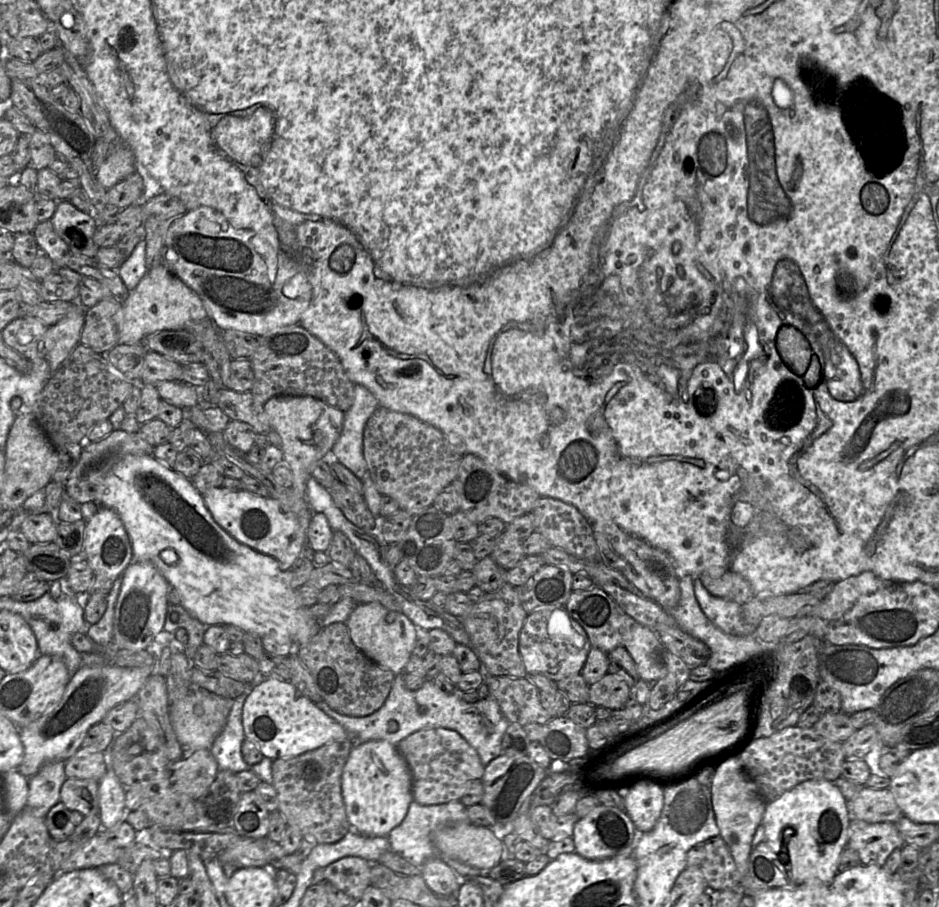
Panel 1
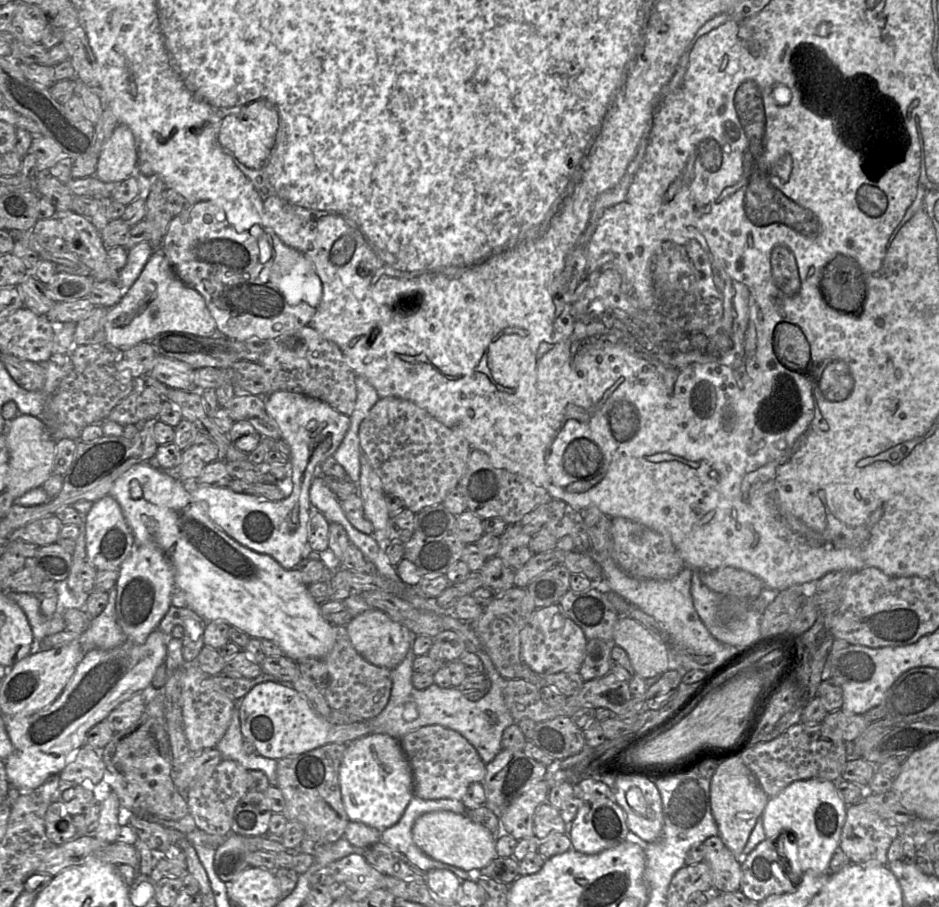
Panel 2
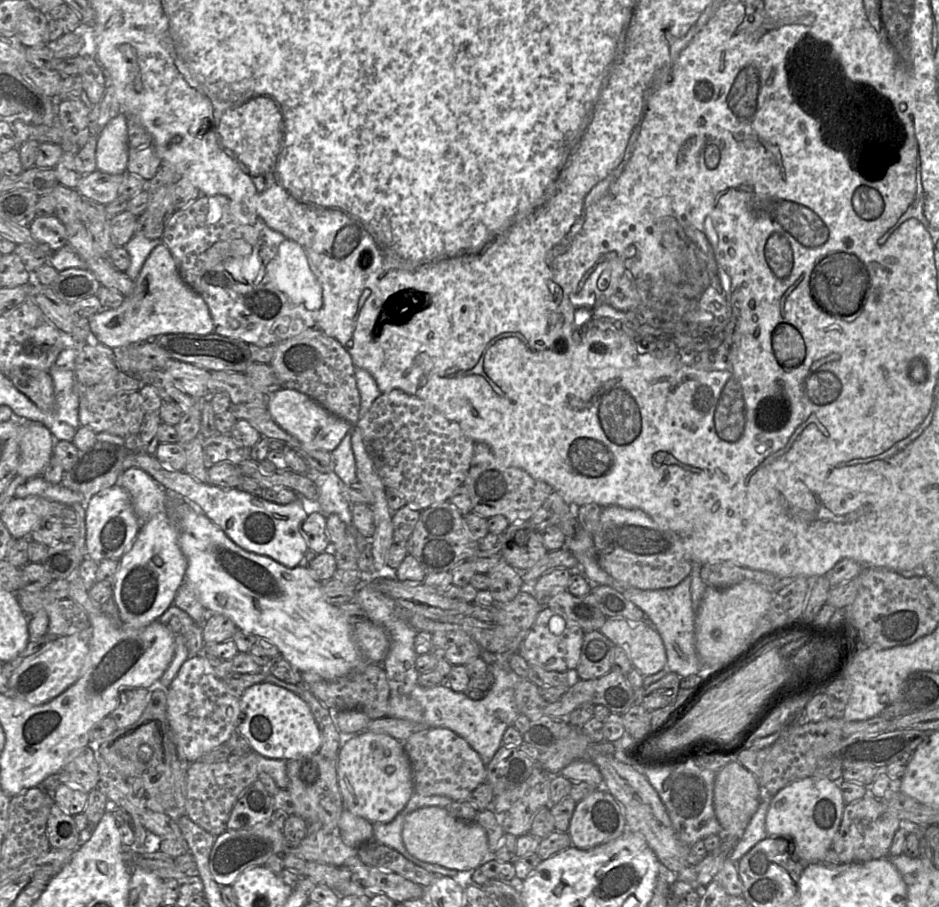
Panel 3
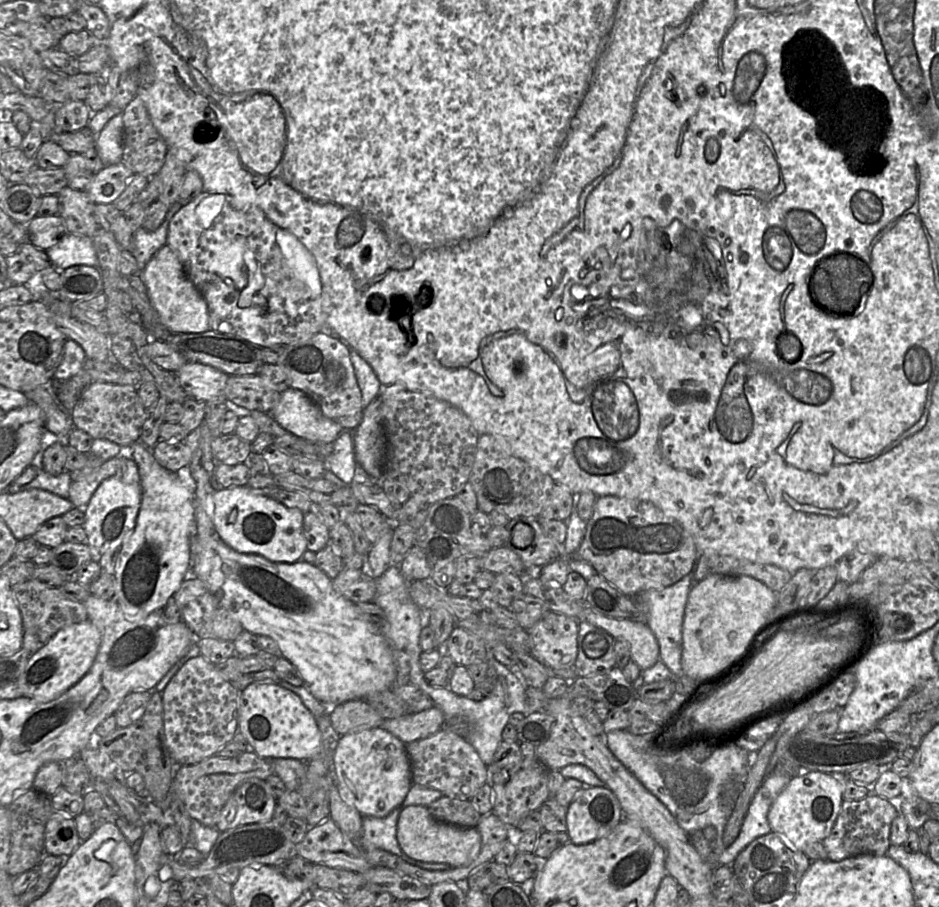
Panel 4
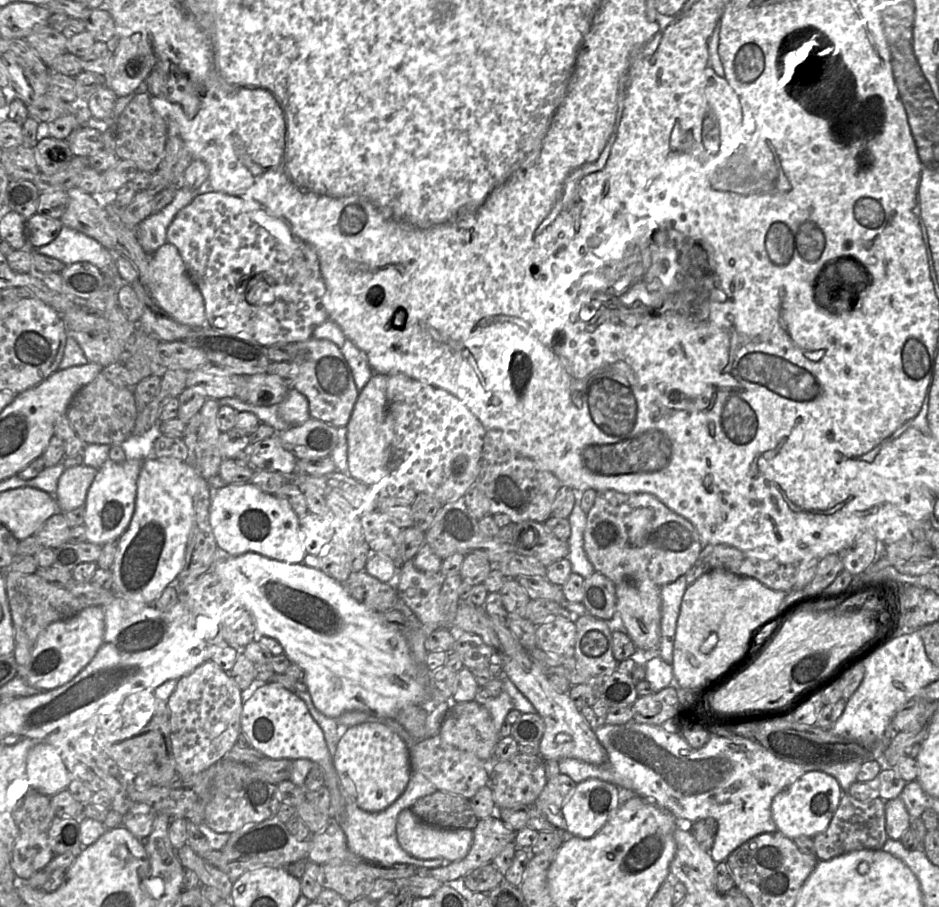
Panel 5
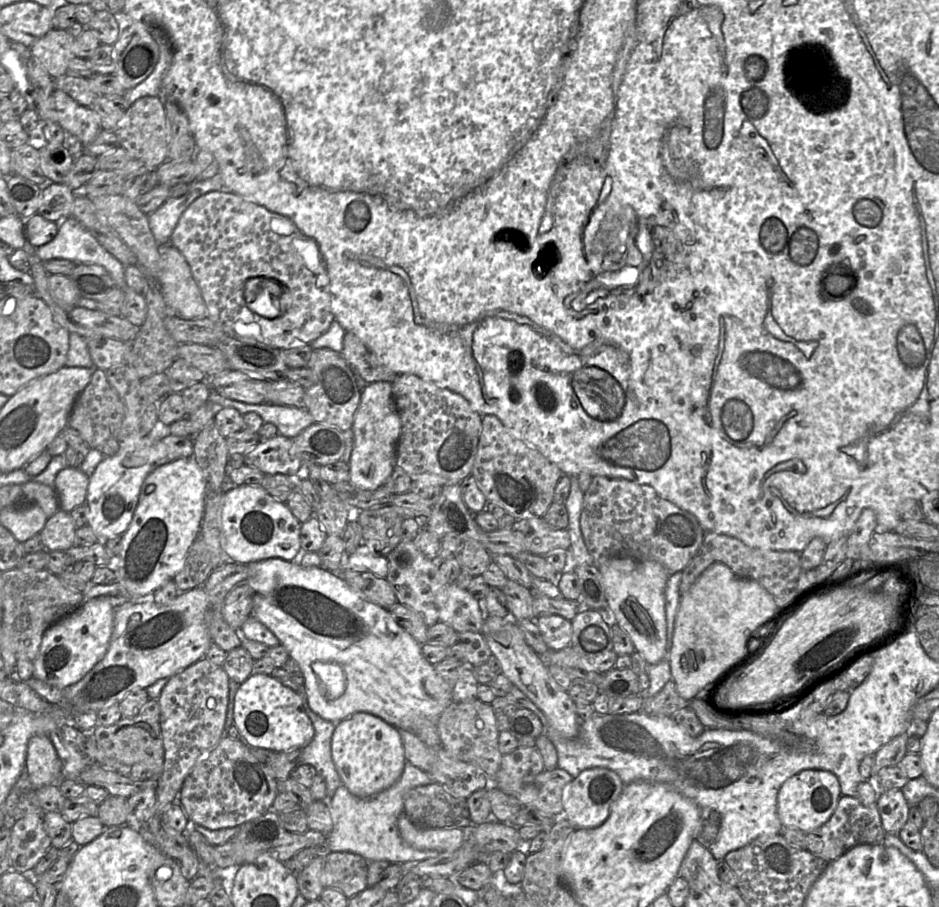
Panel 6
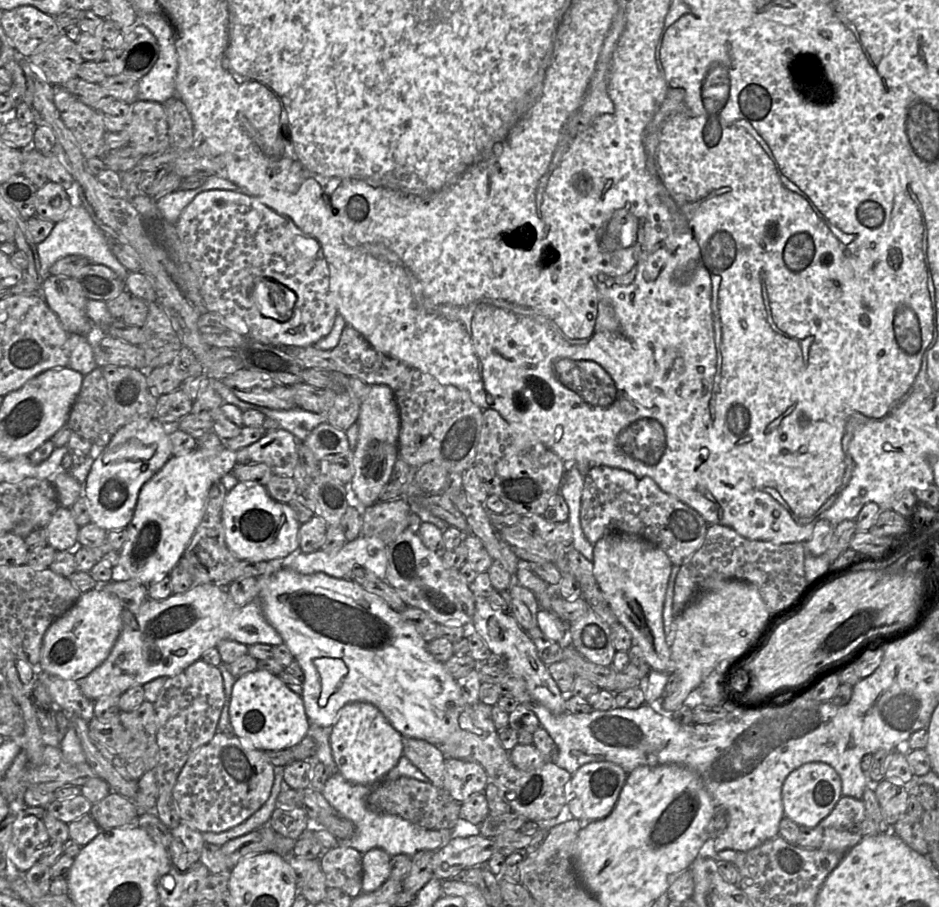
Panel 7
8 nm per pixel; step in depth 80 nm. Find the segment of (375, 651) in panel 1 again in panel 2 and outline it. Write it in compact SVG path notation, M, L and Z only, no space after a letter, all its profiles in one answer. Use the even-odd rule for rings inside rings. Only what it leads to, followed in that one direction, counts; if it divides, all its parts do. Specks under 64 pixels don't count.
M377 609L352 617L346 624L346 632L355 651L369 663L392 670L412 649L414 635L406 627Z

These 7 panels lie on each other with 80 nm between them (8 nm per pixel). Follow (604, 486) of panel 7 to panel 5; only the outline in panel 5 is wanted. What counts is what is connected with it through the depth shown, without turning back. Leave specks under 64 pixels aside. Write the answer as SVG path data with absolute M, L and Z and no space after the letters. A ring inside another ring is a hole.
M615 490L597 491L595 502L590 511L586 514L586 526L584 530L585 553L589 561L592 563L595 571L605 575L615 585L622 581L637 582L637 581L650 580L655 584L657 584L658 586L663 586L668 583L674 582L680 576L685 575L688 572L688 570L694 565L701 552L701 549L702 549L701 539L693 524L684 517L672 511L657 497L649 493L621 493Z

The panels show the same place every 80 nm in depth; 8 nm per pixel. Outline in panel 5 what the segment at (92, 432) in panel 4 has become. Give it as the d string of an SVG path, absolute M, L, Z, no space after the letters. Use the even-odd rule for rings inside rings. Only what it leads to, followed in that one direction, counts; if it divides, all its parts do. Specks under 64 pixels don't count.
M102 372L84 386L66 410L68 420L77 436L87 444L121 445L133 434L138 408L133 389L120 388L108 381Z

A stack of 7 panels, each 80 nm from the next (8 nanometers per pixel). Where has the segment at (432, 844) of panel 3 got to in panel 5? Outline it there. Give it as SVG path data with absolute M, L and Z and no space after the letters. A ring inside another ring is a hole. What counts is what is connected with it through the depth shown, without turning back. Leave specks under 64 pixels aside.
M406 808L398 816L397 837L403 849L416 858L453 862L467 856L473 830L438 828L422 822L411 808Z

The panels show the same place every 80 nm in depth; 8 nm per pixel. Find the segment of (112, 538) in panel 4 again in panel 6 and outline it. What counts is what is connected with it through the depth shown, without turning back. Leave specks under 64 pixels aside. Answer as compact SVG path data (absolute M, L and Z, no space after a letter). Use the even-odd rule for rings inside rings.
M127 436L119 441L119 450L114 456L106 456L90 476L85 505L87 525L99 541L123 535L128 529L136 510L145 478L158 466L168 463L162 439L153 441L148 436Z

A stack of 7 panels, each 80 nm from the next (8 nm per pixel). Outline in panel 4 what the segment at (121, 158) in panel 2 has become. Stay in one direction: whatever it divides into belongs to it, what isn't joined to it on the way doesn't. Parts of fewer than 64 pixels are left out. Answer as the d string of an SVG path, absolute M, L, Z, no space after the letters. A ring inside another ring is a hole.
M123 112L110 119L96 135L95 147L105 166L122 162Z

